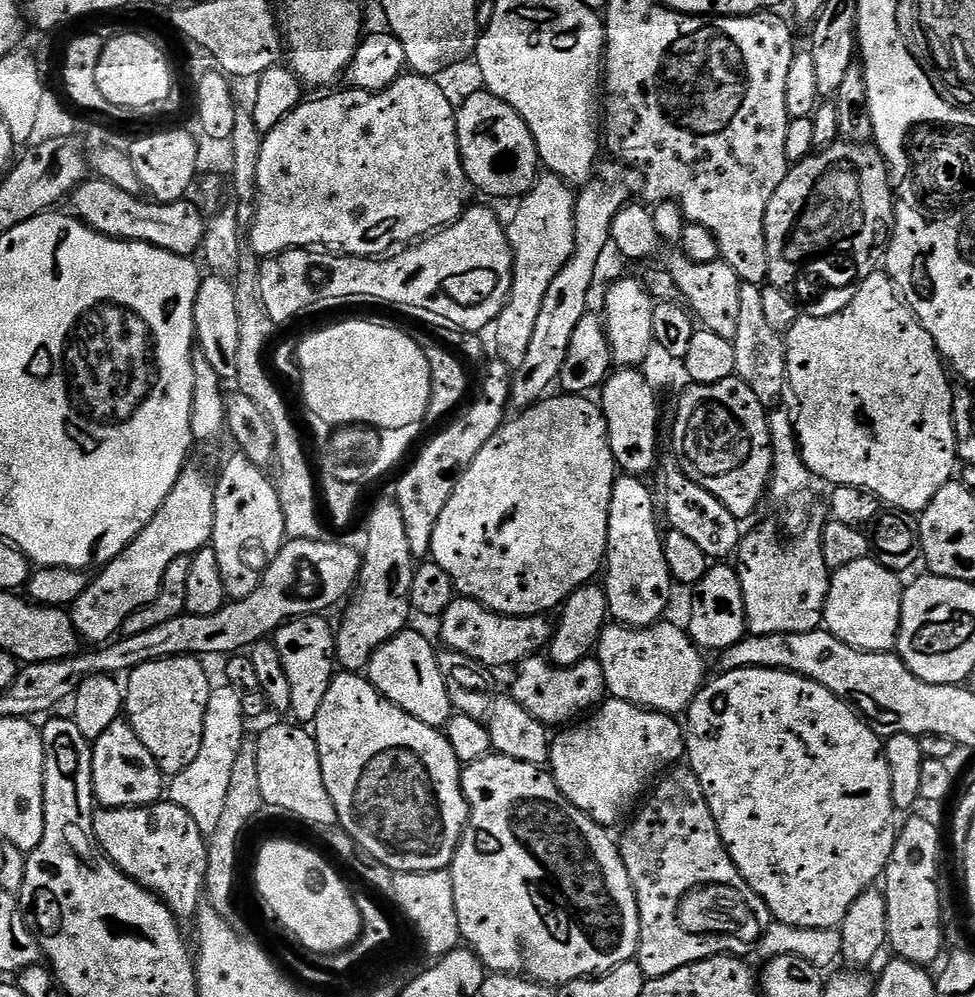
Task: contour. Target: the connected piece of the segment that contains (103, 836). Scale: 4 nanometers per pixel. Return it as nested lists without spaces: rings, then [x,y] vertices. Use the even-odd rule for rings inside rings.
[[[157,802],[141,808],[100,808],[94,815],[94,834],[108,859],[131,880],[137,880],[160,897],[181,921],[191,921],[200,911],[205,895],[209,841],[182,806]]]

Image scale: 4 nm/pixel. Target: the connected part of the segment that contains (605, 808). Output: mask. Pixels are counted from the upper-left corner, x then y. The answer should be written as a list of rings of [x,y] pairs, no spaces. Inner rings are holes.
[[[615,698],[605,699],[584,719],[565,727],[561,731],[564,733],[551,741],[550,771],[558,790],[562,790],[562,794],[571,804],[578,806],[578,810],[587,812],[599,824],[613,826],[612,824],[618,823],[624,815],[627,817],[637,807],[638,801],[649,791],[650,785],[661,773],[679,765],[685,759],[686,732],[681,721],[680,724],[676,721],[679,719],[675,715],[649,712],[646,708],[639,708],[637,704]]]

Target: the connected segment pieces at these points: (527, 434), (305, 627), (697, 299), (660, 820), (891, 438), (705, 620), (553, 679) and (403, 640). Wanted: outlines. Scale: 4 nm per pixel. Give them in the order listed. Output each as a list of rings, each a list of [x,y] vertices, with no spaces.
[[[584,394],[559,395],[549,395],[539,404],[523,409],[513,420],[511,417],[501,426],[498,434],[494,434],[494,438],[490,438],[490,442],[486,442],[486,446],[478,450],[478,458],[470,462],[465,472],[459,473],[454,490],[450,494],[450,502],[446,502],[446,510],[442,510],[442,515],[438,517],[438,526],[434,526],[431,559],[438,566],[442,566],[446,574],[450,574],[459,595],[477,600],[491,612],[501,612],[507,616],[542,616],[555,613],[573,592],[577,592],[582,585],[595,581],[606,564],[610,494],[614,490],[614,482],[618,475],[616,459],[610,450],[608,423],[604,417],[604,409],[595,399]]]
[[[320,614],[298,616],[295,620],[280,625],[274,633],[274,643],[282,658],[286,678],[290,681],[291,715],[304,726],[311,725],[318,710],[322,710],[326,690],[330,690],[330,682],[338,672],[336,633],[333,625],[328,625],[324,619],[325,617]]]
[[[683,254],[670,257],[666,264],[666,271],[674,278],[677,291],[685,296],[683,299],[691,311],[695,313],[698,320],[700,318],[704,323],[701,325],[707,331],[732,341],[734,334],[738,334],[738,318],[741,307],[740,285],[742,281],[739,274],[725,260],[694,262]]]
[[[673,767],[655,788],[643,801],[644,809],[642,804],[631,817],[632,825],[618,840],[620,857],[630,874],[640,915],[640,941],[634,960],[648,978],[665,976],[711,956],[743,953],[743,948],[759,945],[762,934],[774,920],[764,899],[749,886],[746,878],[742,878],[738,866],[730,858],[728,847],[718,834],[714,814],[710,814],[706,794],[691,767]]]
[[[877,270],[859,281],[857,294],[840,313],[832,317],[814,317],[809,314],[801,315],[798,322],[794,322],[792,329],[786,334],[788,346],[788,384],[790,392],[796,395],[796,404],[800,407],[800,417],[794,420],[796,439],[800,446],[800,456],[813,477],[829,480],[829,485],[858,486],[870,490],[885,505],[901,512],[919,514],[930,506],[930,502],[942,486],[946,486],[952,479],[952,471],[957,471],[956,458],[956,427],[952,417],[952,390],[948,384],[949,373],[946,371],[945,361],[936,348],[934,338],[922,326],[922,322],[912,313],[911,308],[904,301],[898,291],[896,283],[888,277],[887,271]]]
[[[716,562],[694,586],[696,592],[692,596],[692,613],[688,616],[686,631],[692,637],[692,643],[701,650],[716,648],[723,650],[734,646],[746,635],[744,618],[744,599],[742,598],[742,582],[735,567],[728,562]]]
[[[537,654],[530,657],[529,660],[523,660],[515,672],[516,681],[510,688],[510,695],[522,707],[530,710],[530,714],[534,714],[534,718],[538,718],[538,722],[547,726],[571,725],[581,714],[595,709],[605,699],[608,692],[608,683],[604,680],[602,666],[600,661],[595,658],[578,662],[573,668],[560,668],[543,655]]]
[[[405,630],[393,640],[388,640],[372,655],[366,669],[367,679],[390,702],[394,702],[406,714],[426,722],[426,726],[443,729],[454,715],[452,699],[446,690],[442,670],[438,666],[437,649],[420,632]]]

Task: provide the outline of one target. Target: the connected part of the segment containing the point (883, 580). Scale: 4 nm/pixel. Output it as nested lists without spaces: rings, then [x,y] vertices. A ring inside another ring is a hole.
[[[875,558],[850,562],[850,566],[842,566],[831,573],[828,582],[828,597],[824,607],[823,627],[834,634],[846,646],[854,646],[863,652],[892,652],[896,647],[900,619],[902,618],[902,598],[905,585],[900,584],[901,577],[886,566],[882,566]]]

